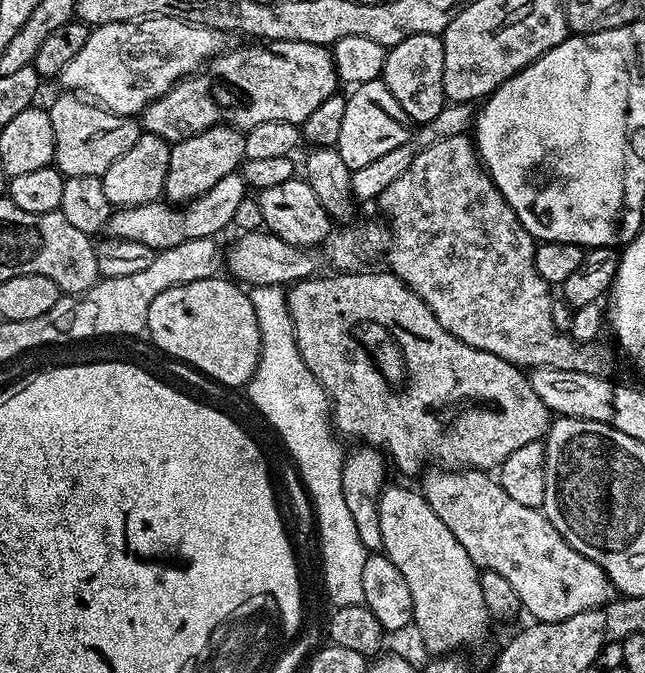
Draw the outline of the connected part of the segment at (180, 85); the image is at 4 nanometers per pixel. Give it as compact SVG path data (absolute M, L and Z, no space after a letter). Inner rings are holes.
M285 40L249 44L252 44L249 48L236 48L233 52L225 50L213 56L203 70L179 80L165 96L147 104L142 113L143 131L175 142L197 136L216 124L231 124L233 128L247 130L262 126L262 122L277 120L300 126L306 118L310 118L310 114L314 114L314 110L318 110L318 106L322 106L322 102L326 102L326 98L337 95L336 67L331 51L325 45Z

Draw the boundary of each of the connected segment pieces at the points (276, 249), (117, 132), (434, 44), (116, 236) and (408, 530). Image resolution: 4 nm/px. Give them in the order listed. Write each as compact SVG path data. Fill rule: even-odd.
M261 230L245 232L235 237L229 248L226 248L226 272L233 281L244 286L291 286L297 280L306 280L317 275L320 264L319 251L311 248L299 248L284 242L274 233Z
M60 94L47 109L50 114L50 126L54 126L56 139L55 167L65 177L74 175L94 175L101 177L134 142L142 135L142 128L133 117L119 116L95 102L89 102L76 94Z
M410 34L410 38L402 38L402 42L388 49L382 79L390 94L394 94L398 106L406 110L413 125L425 124L442 114L446 103L442 90L442 66L445 62L443 39L434 34Z
M239 171L226 174L222 182L214 182L206 194L196 200L189 200L183 206L173 206L168 202L143 204L133 208L118 208L110 216L106 232L114 240L133 240L157 250L178 246L178 242L186 242L194 238L207 236L219 237L219 232L231 225L238 205L246 198L246 185Z
M385 487L376 504L382 526L382 552L398 566L410 586L412 624L428 654L452 654L459 644L472 644L484 636L490 617L482 602L481 569L462 550L462 542L450 534L442 518L430 510L430 502L408 488Z

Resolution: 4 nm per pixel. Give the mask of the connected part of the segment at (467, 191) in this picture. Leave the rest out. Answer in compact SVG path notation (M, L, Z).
M467 135L442 138L431 144L429 148L419 149L416 157L410 162L406 174L400 175L395 182L390 182L390 186L386 186L386 190L378 198L379 204L381 210L384 211L385 218L383 217L383 219L390 229L390 243L386 253L387 267L403 284L410 286L410 290L414 290L414 294L418 294L418 298L422 298L422 302L426 302L426 306L430 306L434 318L438 318L438 322L442 322L442 326L446 330L450 330L450 334L454 334L454 338L458 338L459 341L465 342L466 345L473 346L475 349L495 354L498 358L508 361L516 367L528 370L548 366L552 369L580 372L594 377L610 378L615 375L613 372L616 368L617 353L614 348L612 350L602 340L578 343L569 333L560 332L555 328L551 318L553 293L548 293L551 292L550 285L542 278L542 274L536 272L534 266L537 241L524 229L522 222L506 202L506 198L502 198L498 186L488 175L488 169L480 163L480 154L476 150L475 143Z

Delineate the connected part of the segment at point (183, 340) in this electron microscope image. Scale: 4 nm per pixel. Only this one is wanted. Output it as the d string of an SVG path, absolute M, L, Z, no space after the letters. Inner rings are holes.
M220 279L199 280L162 290L150 302L146 332L152 335L151 343L157 349L168 349L208 369L209 381L243 389L260 357L258 318L254 318L251 295L239 283Z

